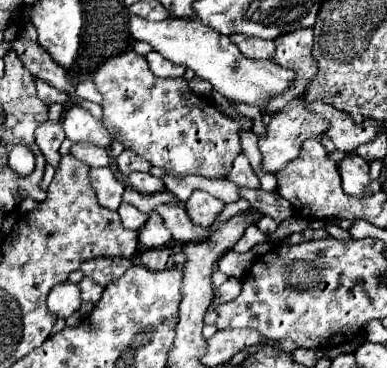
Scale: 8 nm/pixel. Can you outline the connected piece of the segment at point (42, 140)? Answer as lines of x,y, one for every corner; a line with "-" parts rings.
45,122
43,126
39,126
39,130
35,130
35,142
37,142
39,150
43,152
47,164
51,164
53,168
59,166
59,160
61,160
59,146
61,146
63,138
65,138
65,132
63,132
61,122
57,122
57,124

